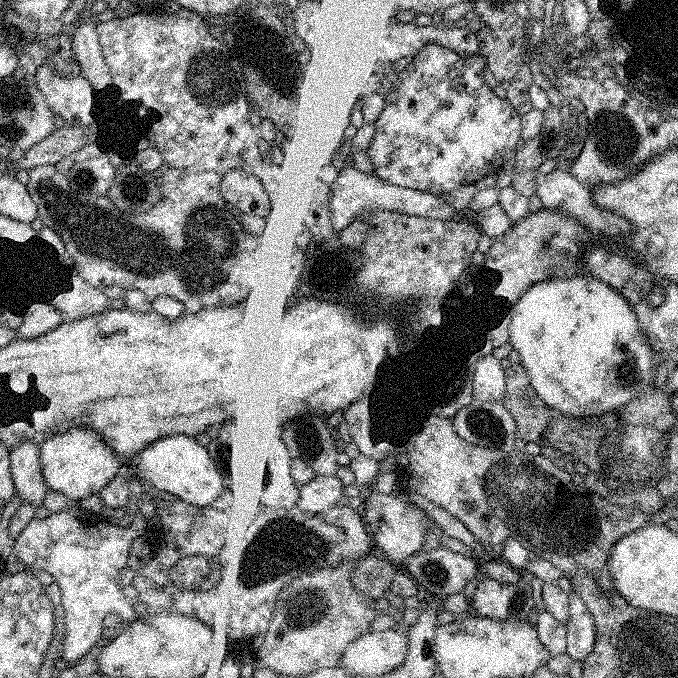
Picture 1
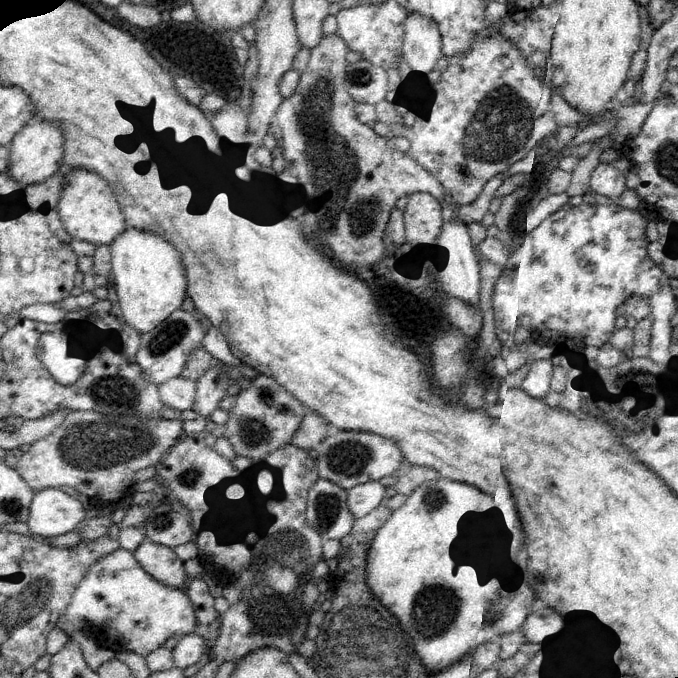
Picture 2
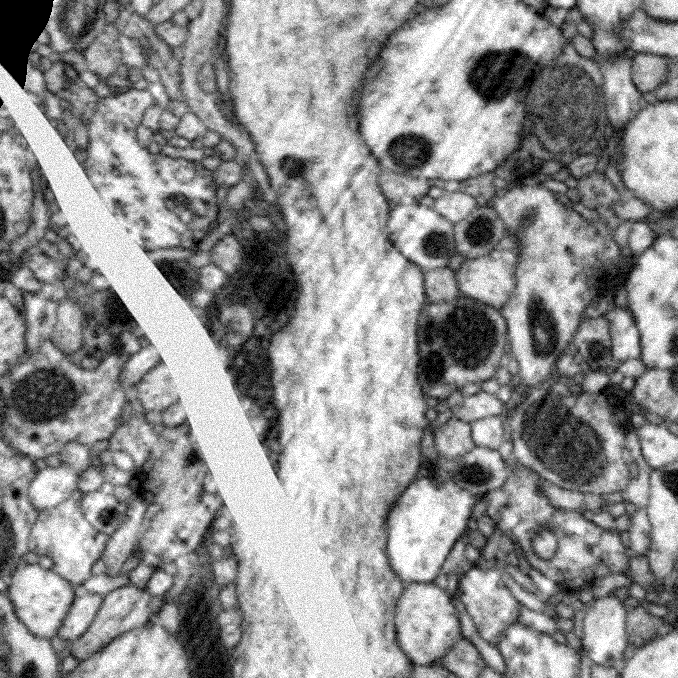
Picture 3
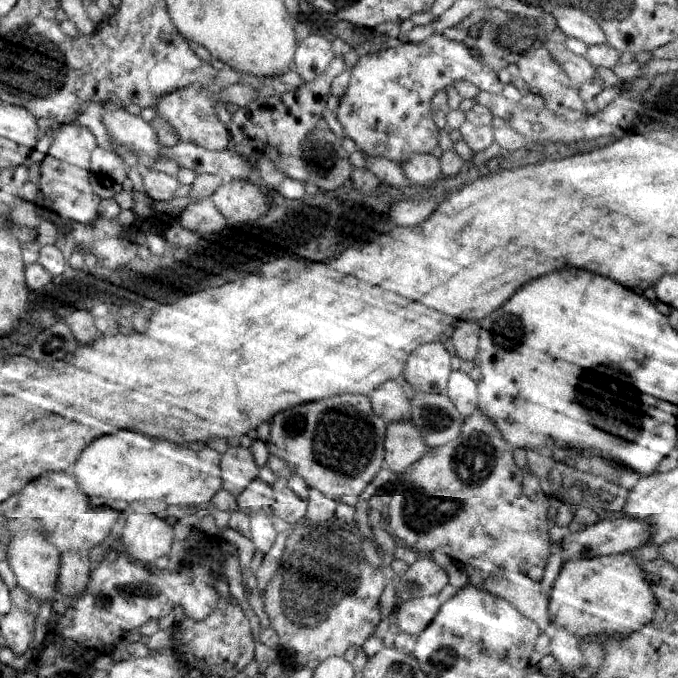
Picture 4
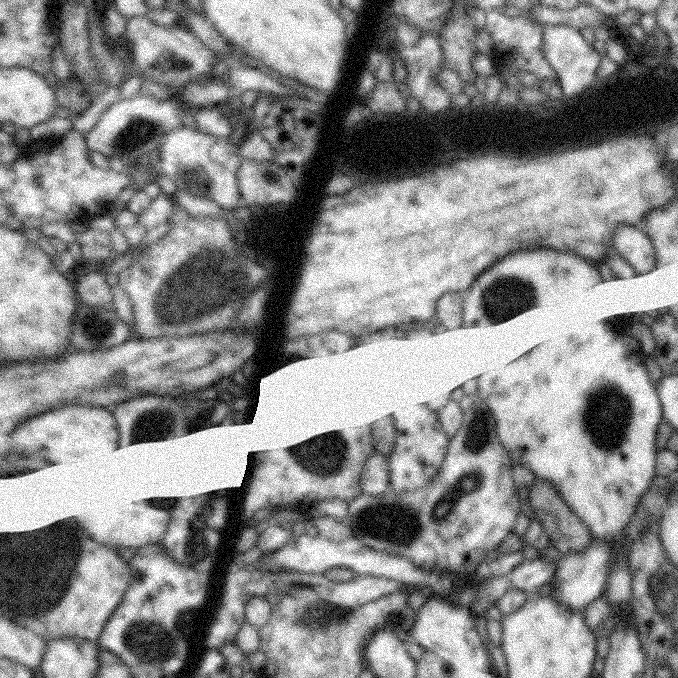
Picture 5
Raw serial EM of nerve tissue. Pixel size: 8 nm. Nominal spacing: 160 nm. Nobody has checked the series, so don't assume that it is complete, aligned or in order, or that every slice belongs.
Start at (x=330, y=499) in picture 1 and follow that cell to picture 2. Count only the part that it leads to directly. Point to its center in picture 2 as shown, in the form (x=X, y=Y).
(x=179, y=394)

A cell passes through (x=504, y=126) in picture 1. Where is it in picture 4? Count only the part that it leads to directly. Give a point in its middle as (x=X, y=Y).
(x=387, y=110)

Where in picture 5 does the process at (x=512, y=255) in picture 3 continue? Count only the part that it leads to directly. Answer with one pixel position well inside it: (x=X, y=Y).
(x=374, y=482)

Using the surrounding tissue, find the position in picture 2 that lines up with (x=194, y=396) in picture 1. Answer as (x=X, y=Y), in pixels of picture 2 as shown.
(x=222, y=277)

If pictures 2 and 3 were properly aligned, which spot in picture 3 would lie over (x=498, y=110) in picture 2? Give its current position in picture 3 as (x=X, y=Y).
(x=33, y=401)

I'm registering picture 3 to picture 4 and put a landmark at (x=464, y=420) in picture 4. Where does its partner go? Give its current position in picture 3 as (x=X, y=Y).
(x=484, y=212)

